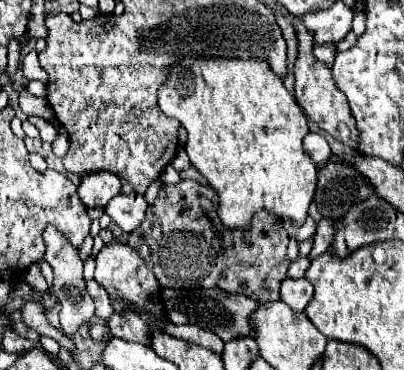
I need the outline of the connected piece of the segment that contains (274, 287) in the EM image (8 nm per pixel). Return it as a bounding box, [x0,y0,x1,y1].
[127,181,289,301]

